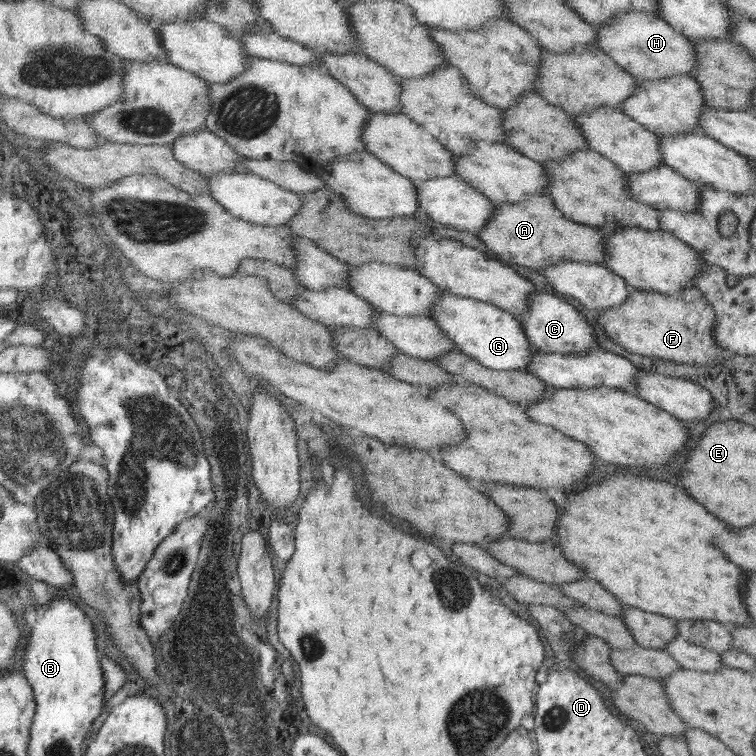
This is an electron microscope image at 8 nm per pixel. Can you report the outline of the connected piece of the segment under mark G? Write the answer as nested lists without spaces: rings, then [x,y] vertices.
[[[443,292],[435,303],[431,318],[438,322],[445,336],[457,344],[457,351],[476,358],[487,368],[527,371],[536,351],[538,354],[537,348],[527,338],[521,318],[491,303]]]

